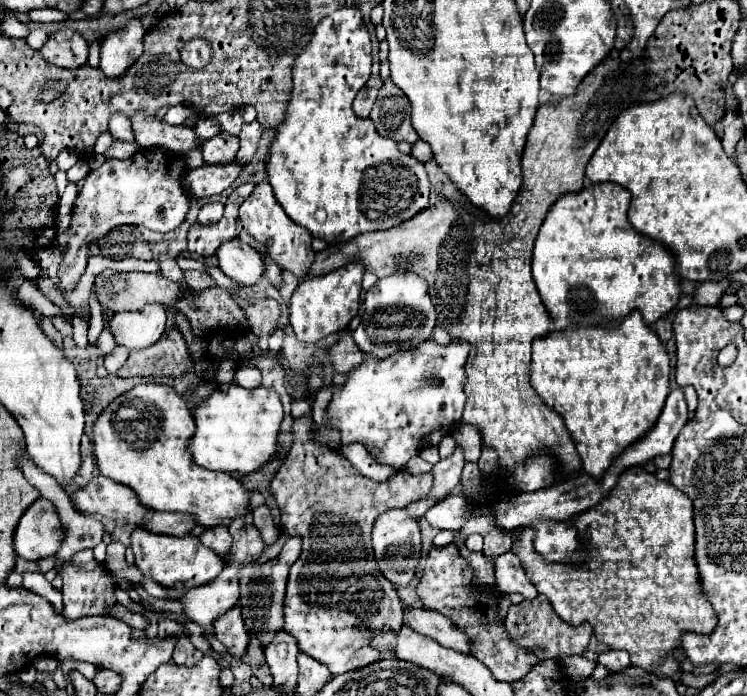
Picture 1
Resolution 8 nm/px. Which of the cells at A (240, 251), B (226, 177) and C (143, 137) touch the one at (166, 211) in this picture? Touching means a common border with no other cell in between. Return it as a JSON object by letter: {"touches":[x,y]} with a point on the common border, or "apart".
{"A":"apart","B":{"touches":[183,185]},"C":{"touches":[163,148]}}

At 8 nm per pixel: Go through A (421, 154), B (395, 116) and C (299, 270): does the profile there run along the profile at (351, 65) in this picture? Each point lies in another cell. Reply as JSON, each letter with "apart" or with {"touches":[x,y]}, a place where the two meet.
{"A":{"touches":[416,158]},"B":{"touches":[379,132]},"C":{"touches":[285,211]}}

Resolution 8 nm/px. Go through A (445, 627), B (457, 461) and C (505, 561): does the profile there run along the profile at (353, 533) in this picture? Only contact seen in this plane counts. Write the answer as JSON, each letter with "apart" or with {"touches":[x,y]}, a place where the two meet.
{"A":{"touches":[402,614]},"B":{"touches":[431,484]},"C":"apart"}

